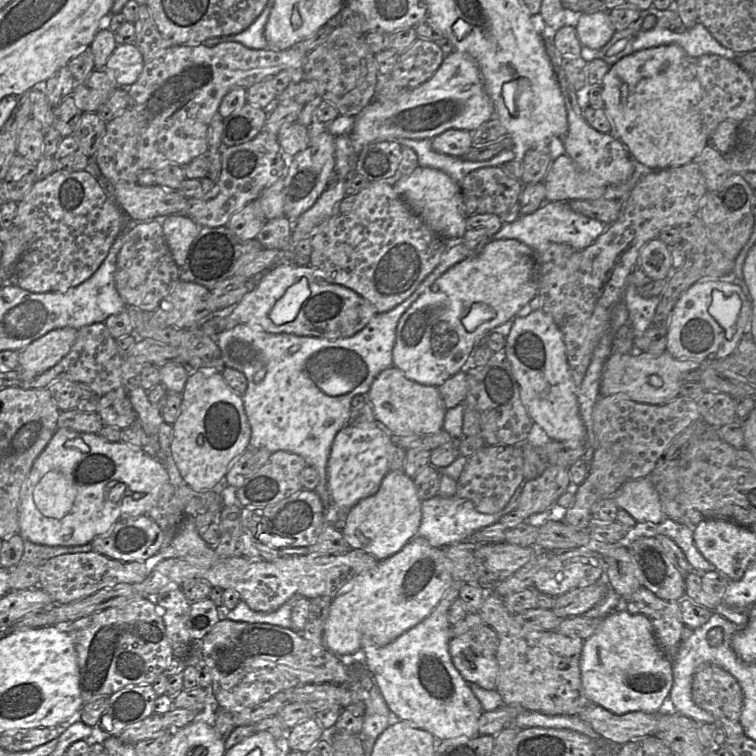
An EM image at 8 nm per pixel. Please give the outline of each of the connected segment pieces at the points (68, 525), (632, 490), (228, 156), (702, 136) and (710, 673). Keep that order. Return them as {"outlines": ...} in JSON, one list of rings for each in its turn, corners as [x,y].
{"outlines":[[[[58,428],[35,460],[20,492],[19,531],[24,540],[46,546],[81,546],[107,533],[122,519],[147,515],[157,504],[162,487],[170,482],[163,463],[143,448],[110,442],[94,433]]],[[[649,477],[627,480],[613,498],[636,522],[659,524],[665,519],[659,494]]],[[[261,131],[252,140],[250,140],[248,142],[245,142],[240,145],[235,145],[235,146],[222,147],[221,164],[222,164],[222,167],[221,167],[220,175],[219,175],[218,179],[216,180],[216,182],[214,183],[213,187],[202,198],[190,198],[189,199],[189,208],[188,208],[186,214],[177,214],[177,215],[187,215],[202,227],[225,226],[233,214],[235,214],[236,212],[238,212],[239,210],[244,208],[250,202],[256,200],[265,189],[267,189],[268,187],[273,185],[279,179],[285,178],[285,175],[286,175],[287,169],[288,169],[288,158],[283,153],[281,146],[277,140],[277,136],[266,133],[264,131]]],[[[677,44],[649,48],[623,57],[616,64],[612,65],[609,72],[605,75],[602,82],[602,98],[604,101],[605,113],[610,119],[613,127],[613,132],[610,134],[617,137],[623,143],[635,161],[640,162],[649,169],[665,169],[685,165],[695,160],[709,144],[709,136],[705,131],[700,113],[702,88],[697,78],[695,58],[689,57],[684,49]]],[[[713,611],[710,619],[702,626],[692,629],[685,625],[682,630],[682,642],[673,659],[673,685],[669,694],[671,709],[697,722],[713,724],[720,722],[728,738],[743,736],[740,723],[743,708],[743,691],[738,681],[721,666],[714,663],[716,646],[708,642],[708,633],[713,628],[721,628],[721,619]]]]}

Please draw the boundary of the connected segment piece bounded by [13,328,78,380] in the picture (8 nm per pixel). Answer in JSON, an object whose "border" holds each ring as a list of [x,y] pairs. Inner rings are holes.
{"border":[[[61,328],[51,330],[19,351],[16,370],[24,380],[31,380],[60,362],[71,350],[78,330]]]}

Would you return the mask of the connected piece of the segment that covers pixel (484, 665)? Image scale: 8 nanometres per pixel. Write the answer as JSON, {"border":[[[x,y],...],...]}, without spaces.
{"border":[[[452,637],[449,642],[449,653],[452,662],[461,676],[486,690],[496,690],[498,663],[495,656],[486,656],[473,637]]]}

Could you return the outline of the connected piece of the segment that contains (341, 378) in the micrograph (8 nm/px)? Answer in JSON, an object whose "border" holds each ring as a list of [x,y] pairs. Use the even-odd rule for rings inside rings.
{"border":[[[448,241],[449,246],[435,269],[419,284],[415,291],[392,310],[377,313],[358,333],[348,338],[336,340],[322,339],[293,334],[271,334],[259,327],[239,324],[215,337],[226,368],[243,373],[247,379],[247,389],[242,395],[246,416],[251,427],[251,437],[247,449],[267,449],[271,453],[287,451],[304,458],[307,466],[314,467],[320,477],[315,492],[321,499],[321,478],[327,476],[327,463],[337,433],[349,421],[351,402],[356,395],[367,395],[374,379],[385,369],[393,366],[393,348],[396,329],[401,316],[411,304],[423,294],[433,282],[450,267],[475,254],[462,241]]]}

